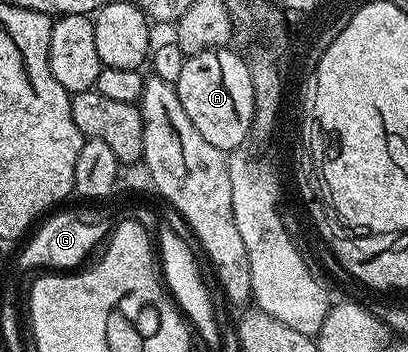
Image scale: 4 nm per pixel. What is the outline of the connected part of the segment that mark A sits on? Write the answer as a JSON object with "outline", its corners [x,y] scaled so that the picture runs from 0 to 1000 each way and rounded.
{"outline":[[[564,131],[515,134],[480,156],[456,159],[444,185],[444,219],[434,219],[426,247],[434,273],[444,281],[446,307],[473,344],[475,364],[502,389],[505,401],[512,401],[515,412],[527,412],[532,423],[554,435],[593,420],[586,415],[603,401],[605,381],[618,381],[620,372],[623,270],[610,196],[581,142]]]}

